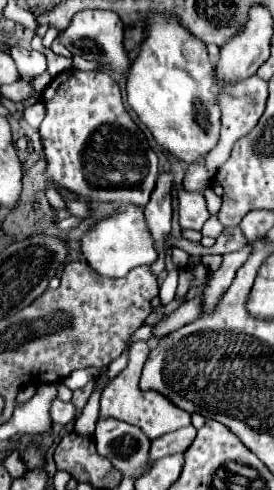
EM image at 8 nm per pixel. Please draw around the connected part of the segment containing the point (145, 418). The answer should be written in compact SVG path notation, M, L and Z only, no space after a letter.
M135 342L129 348L129 364L127 368L103 390L101 394L101 408L99 408L99 416L101 418L115 418L115 420L123 420L127 424L135 424L139 426L151 440L163 436L165 432L173 432L179 430L183 426L191 424L191 416L185 410L177 410L177 406L173 406L165 396L161 394L145 394L139 390L137 382L145 364L145 358L149 356L149 344L147 342Z

